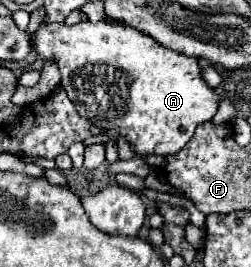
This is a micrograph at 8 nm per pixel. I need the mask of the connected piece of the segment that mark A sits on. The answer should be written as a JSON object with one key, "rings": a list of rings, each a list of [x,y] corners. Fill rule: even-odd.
{"rings":[[[80,22],[74,26],[42,24],[32,34],[32,48],[44,60],[58,60],[62,72],[62,86],[68,98],[76,104],[80,116],[104,130],[118,130],[138,154],[176,154],[192,138],[196,126],[212,120],[218,110],[220,96],[202,78],[200,60],[168,50],[154,38],[138,32],[136,28],[108,22]]]}

